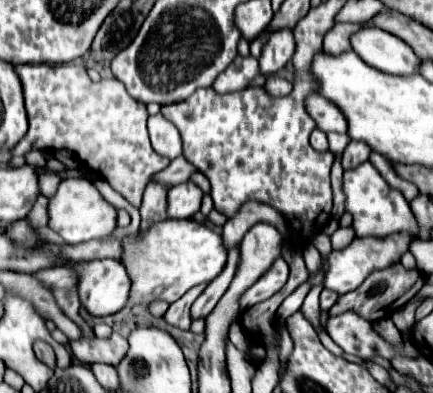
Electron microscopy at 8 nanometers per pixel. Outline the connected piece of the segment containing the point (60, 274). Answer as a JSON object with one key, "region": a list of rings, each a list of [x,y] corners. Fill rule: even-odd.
{"region":[[[56,266],[48,270],[38,270],[32,274],[38,282],[42,282],[46,288],[50,288],[56,304],[60,310],[82,330],[82,338],[94,338],[92,328],[86,324],[86,320],[78,314],[80,310],[80,300],[76,294],[76,274],[72,268],[66,266]]]}

